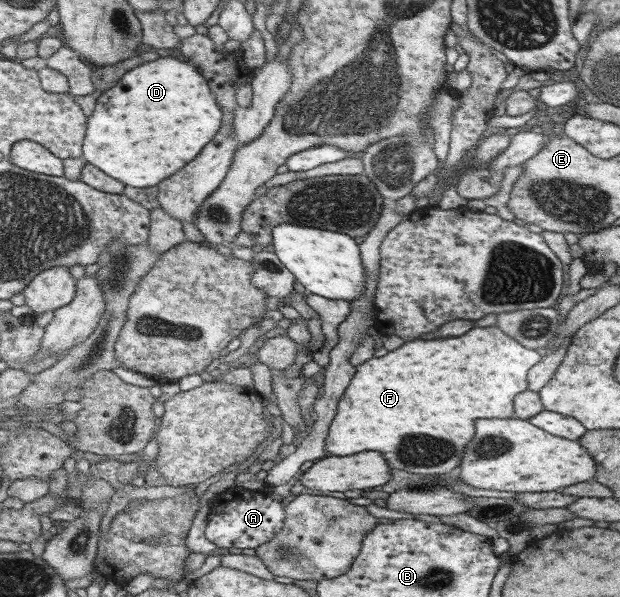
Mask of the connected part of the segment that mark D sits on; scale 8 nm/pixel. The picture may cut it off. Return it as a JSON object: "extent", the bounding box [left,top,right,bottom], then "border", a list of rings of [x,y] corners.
{"extent":[84,57,221,188],"border":[[[159,57],[127,71],[113,87],[96,98],[96,106],[88,117],[88,133],[84,141],[84,155],[89,164],[99,167],[105,175],[121,181],[124,186],[143,188],[156,186],[167,175],[179,171],[213,139],[221,125],[221,111],[205,79],[189,62],[173,57]]]}

